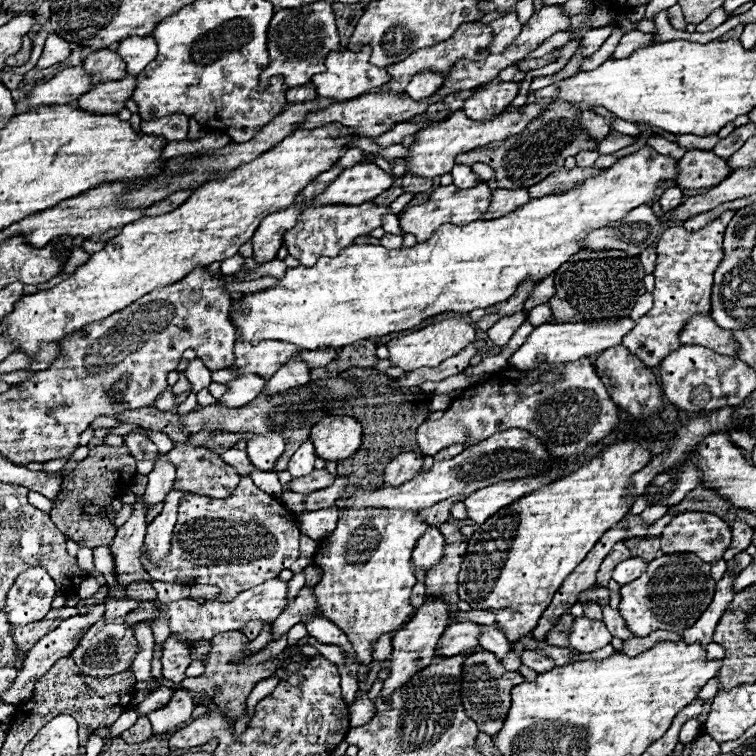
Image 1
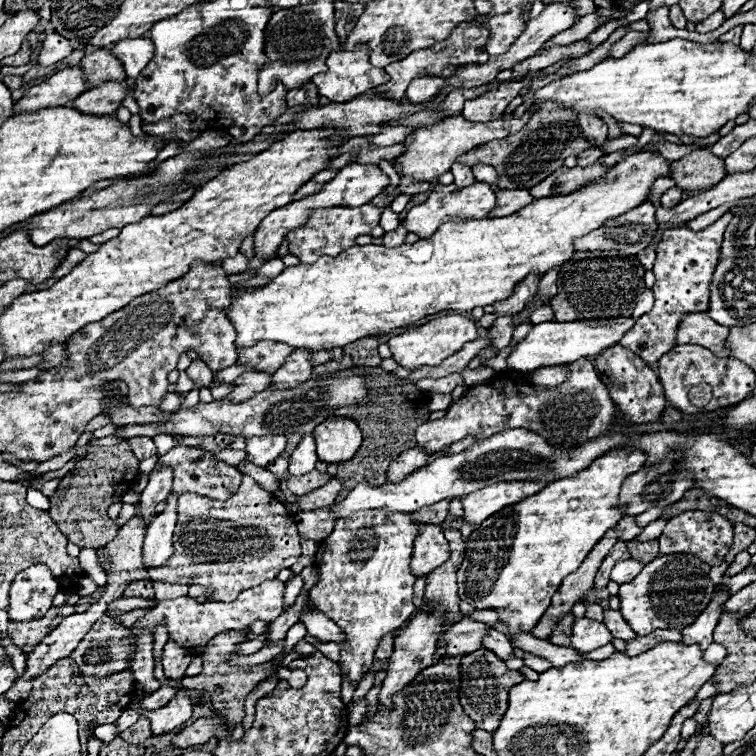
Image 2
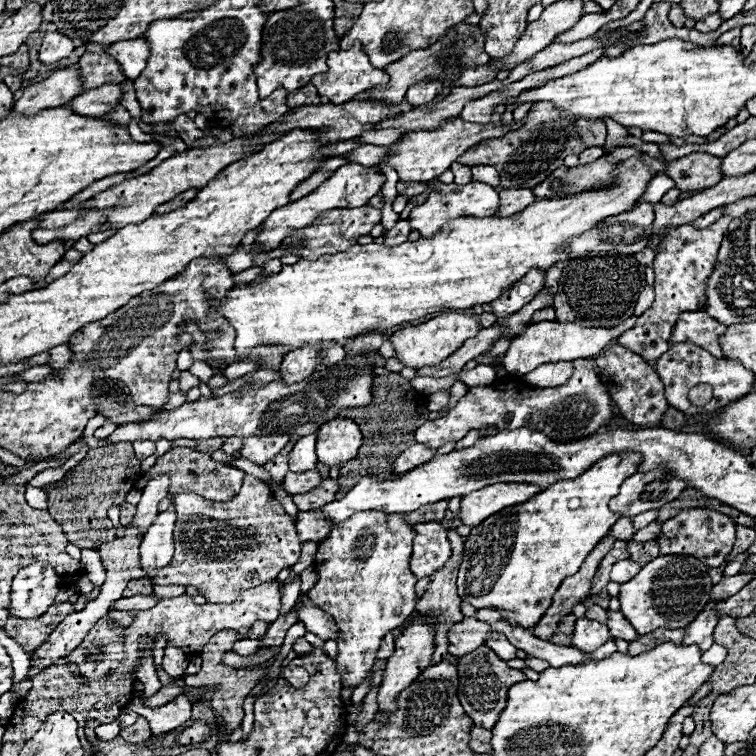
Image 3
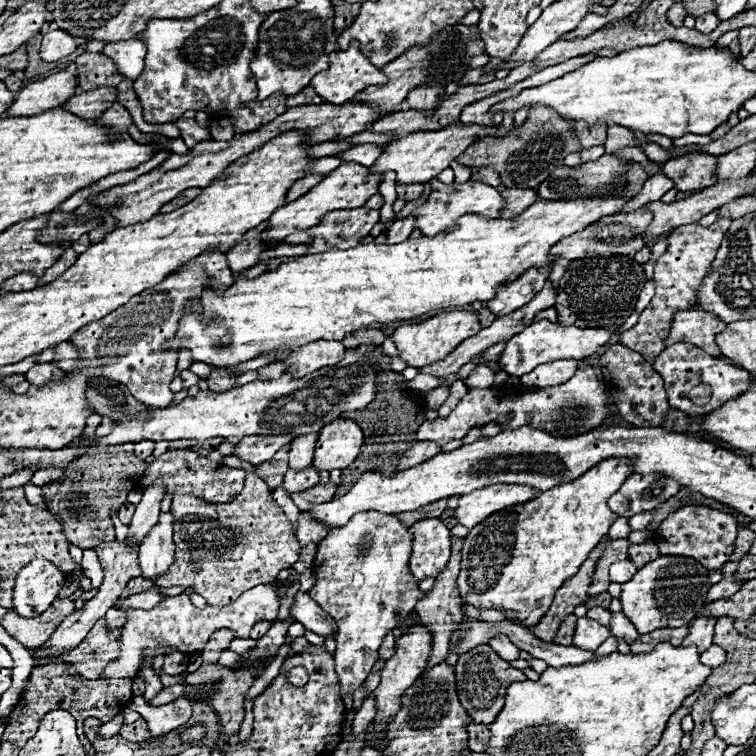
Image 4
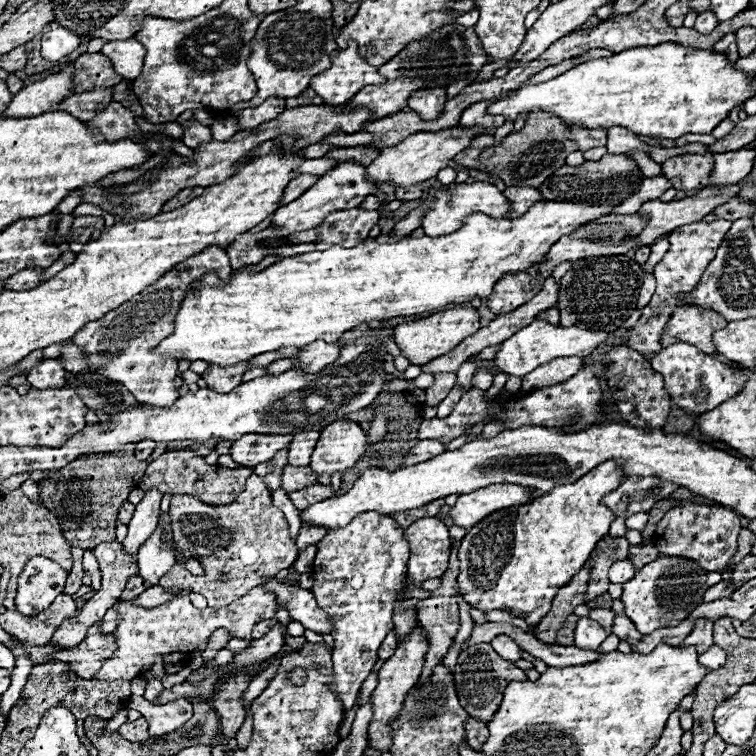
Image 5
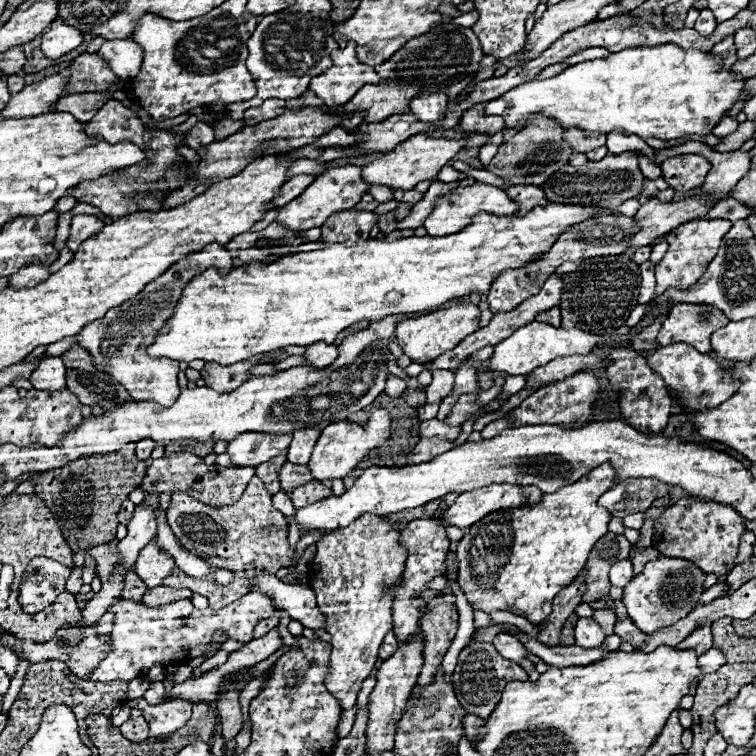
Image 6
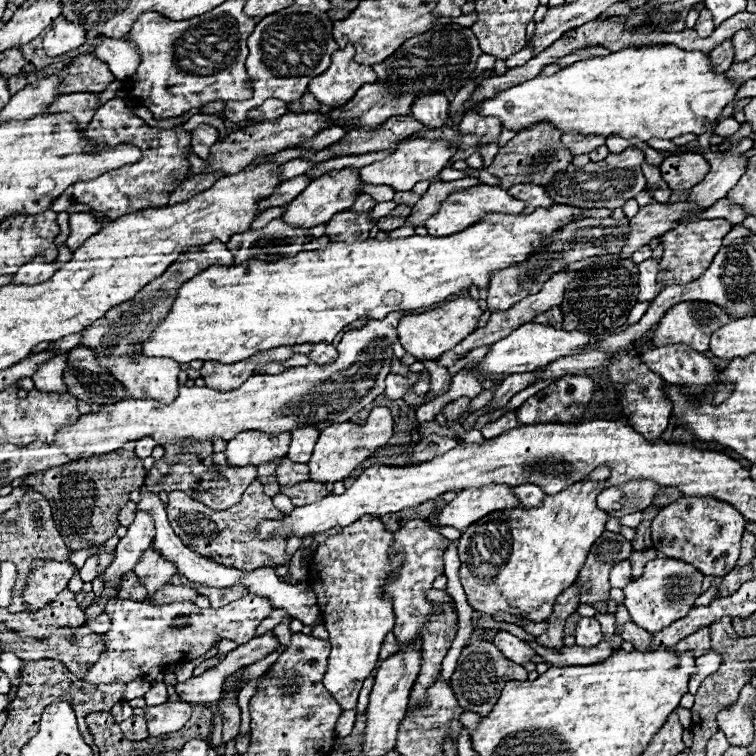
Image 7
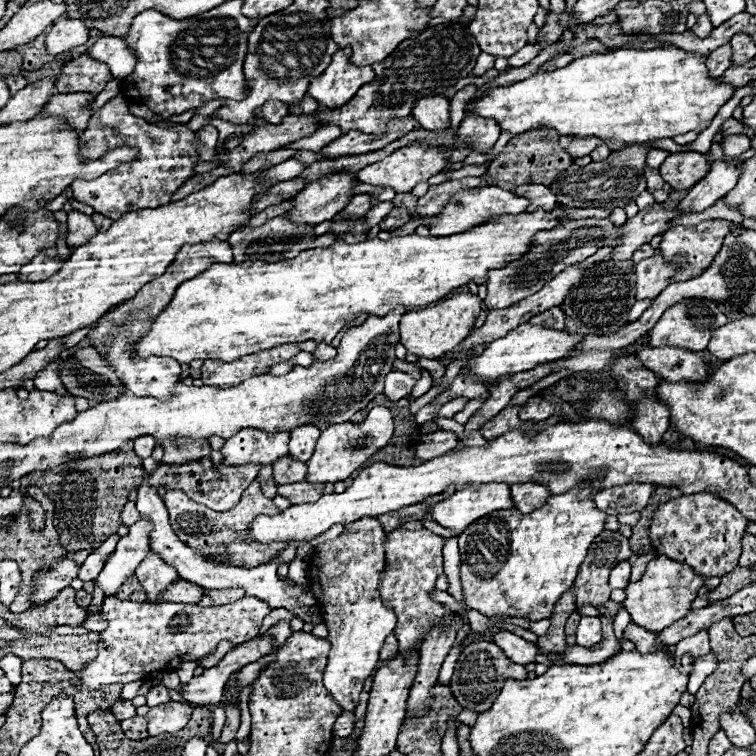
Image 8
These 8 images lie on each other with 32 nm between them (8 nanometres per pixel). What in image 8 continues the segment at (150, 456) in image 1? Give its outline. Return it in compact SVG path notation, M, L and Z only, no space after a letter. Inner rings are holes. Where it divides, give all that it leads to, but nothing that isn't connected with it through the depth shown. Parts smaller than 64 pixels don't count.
M140 436L134 440L134 452L140 458L148 458L156 446L156 440L152 436Z

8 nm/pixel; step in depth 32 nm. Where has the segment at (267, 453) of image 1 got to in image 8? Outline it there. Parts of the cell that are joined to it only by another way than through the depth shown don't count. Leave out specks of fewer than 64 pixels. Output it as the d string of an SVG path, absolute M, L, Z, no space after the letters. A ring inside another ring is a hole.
M246 428L226 440L222 454L224 464L272 464L288 454L290 432L268 434Z

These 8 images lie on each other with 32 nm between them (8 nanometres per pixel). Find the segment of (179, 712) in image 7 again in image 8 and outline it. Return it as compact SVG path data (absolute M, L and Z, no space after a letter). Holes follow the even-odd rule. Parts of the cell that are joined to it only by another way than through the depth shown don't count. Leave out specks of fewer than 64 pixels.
M166 702L148 710L148 734L158 736L166 732L182 730L192 714L192 706L184 702Z

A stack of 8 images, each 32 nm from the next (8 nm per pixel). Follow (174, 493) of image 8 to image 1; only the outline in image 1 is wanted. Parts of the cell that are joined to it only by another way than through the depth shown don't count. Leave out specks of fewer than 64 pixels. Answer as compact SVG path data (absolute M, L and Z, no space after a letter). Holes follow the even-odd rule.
M242 478L238 488L228 498L222 498L222 500L198 496L198 494L186 494L178 508L178 524L174 528L170 554L166 556L166 560L162 560L158 564L150 562L143 544L142 550L140 550L140 562L142 562L144 570L150 572L152 576L156 576L154 580L158 580L160 568L162 570L182 570L182 568L192 568L192 566L216 566L216 564L234 564L234 562L250 564L250 562L258 560L258 584L262 584L262 580L278 578L278 574L282 570L290 568L298 560L298 540L300 540L300 528L298 528L294 514L288 514L286 506L280 500L258 490L254 486L252 478Z

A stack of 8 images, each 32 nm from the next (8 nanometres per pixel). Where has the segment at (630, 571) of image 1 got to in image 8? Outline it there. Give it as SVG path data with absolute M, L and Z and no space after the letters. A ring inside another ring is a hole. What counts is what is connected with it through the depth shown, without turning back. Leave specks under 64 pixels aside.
M624 560L616 564L614 570L610 572L610 588L626 588L628 582L630 582L630 564Z

